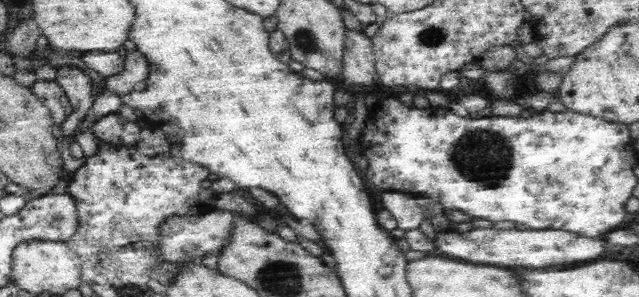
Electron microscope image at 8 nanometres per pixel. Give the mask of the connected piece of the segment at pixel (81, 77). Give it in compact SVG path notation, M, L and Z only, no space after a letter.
M69 64L54 69L57 72L57 83L62 87L72 106L72 113L60 124L61 130L55 131L54 137L57 145L61 146L65 142L65 138L67 136L72 137L81 125L95 99L93 99L93 93L91 93L93 82L88 74L84 72L84 69Z

